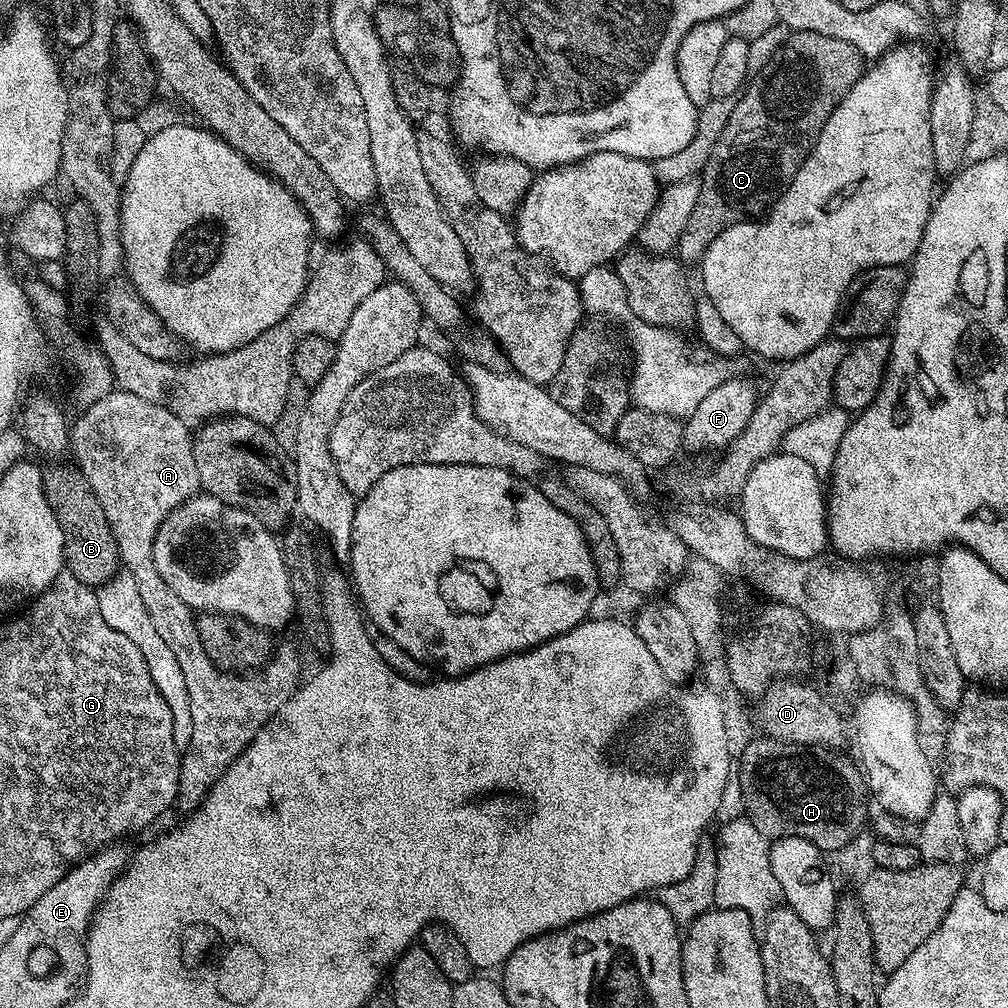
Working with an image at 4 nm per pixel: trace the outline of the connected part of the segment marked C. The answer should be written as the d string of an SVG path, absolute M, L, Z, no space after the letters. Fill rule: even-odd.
M792 32L789 35L783 46L772 55L769 64L749 79L732 104L730 122L726 130L722 130L706 162L700 180L698 202L690 213L690 222L686 222L686 230L682 230L678 245L681 261L703 260L710 242L714 242L722 230L749 218L763 217L771 209L780 199L781 192L788 189L794 174L798 174L802 162L816 144L822 126L826 126L826 118L830 118L838 102L842 102L842 98L859 82L865 71L866 57L854 46L850 46L850 42L826 38L826 34L817 32Z

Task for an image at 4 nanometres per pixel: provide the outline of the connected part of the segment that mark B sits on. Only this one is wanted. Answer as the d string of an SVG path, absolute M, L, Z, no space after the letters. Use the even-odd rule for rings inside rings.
M56 462L53 468L43 469L44 493L62 530L67 571L72 572L74 578L78 578L87 588L96 590L100 585L107 584L121 567L119 546L115 544L105 511L95 497L90 482L76 466L60 463L64 462Z

